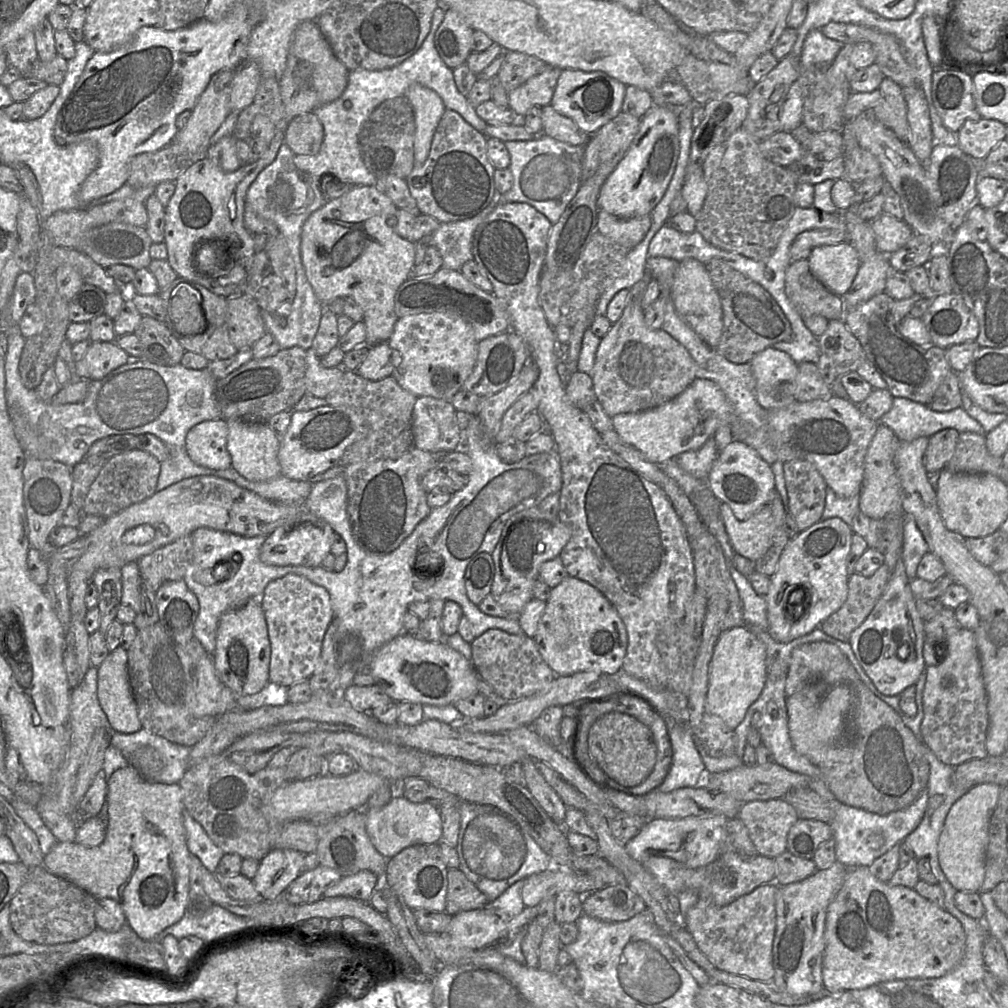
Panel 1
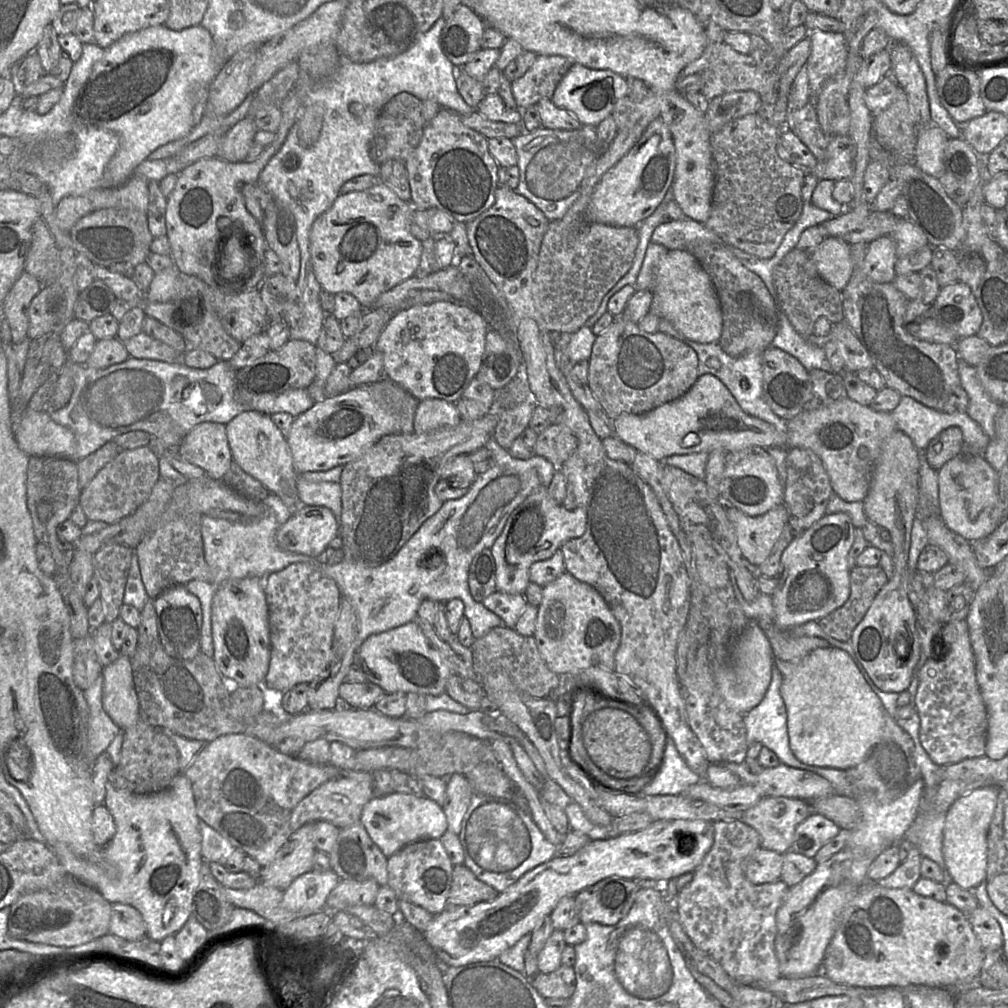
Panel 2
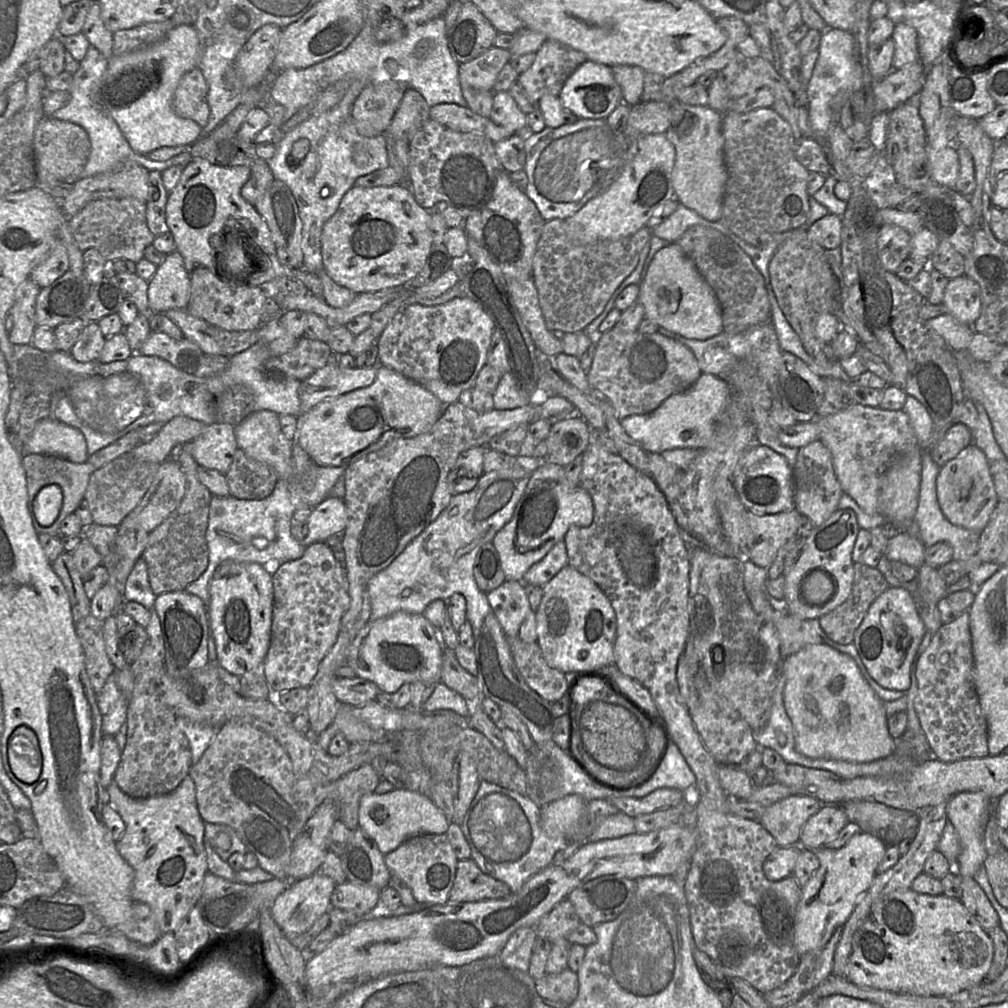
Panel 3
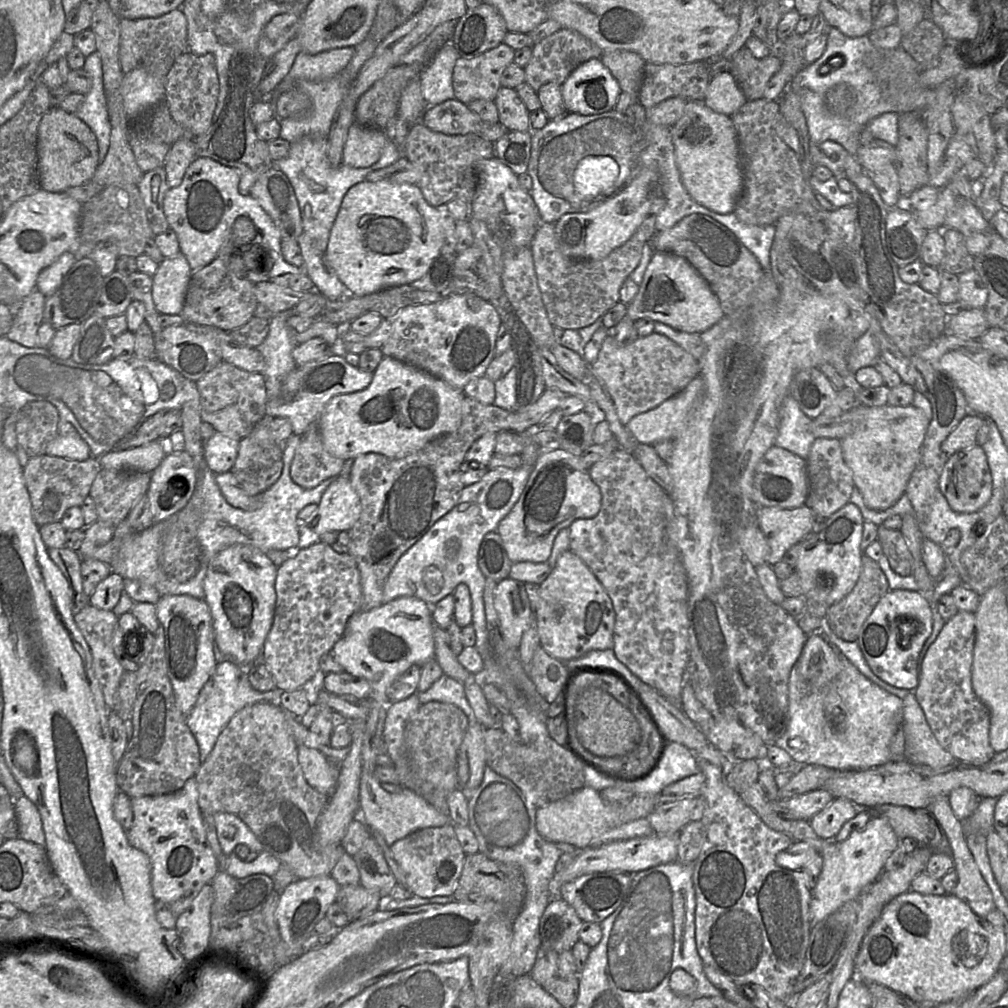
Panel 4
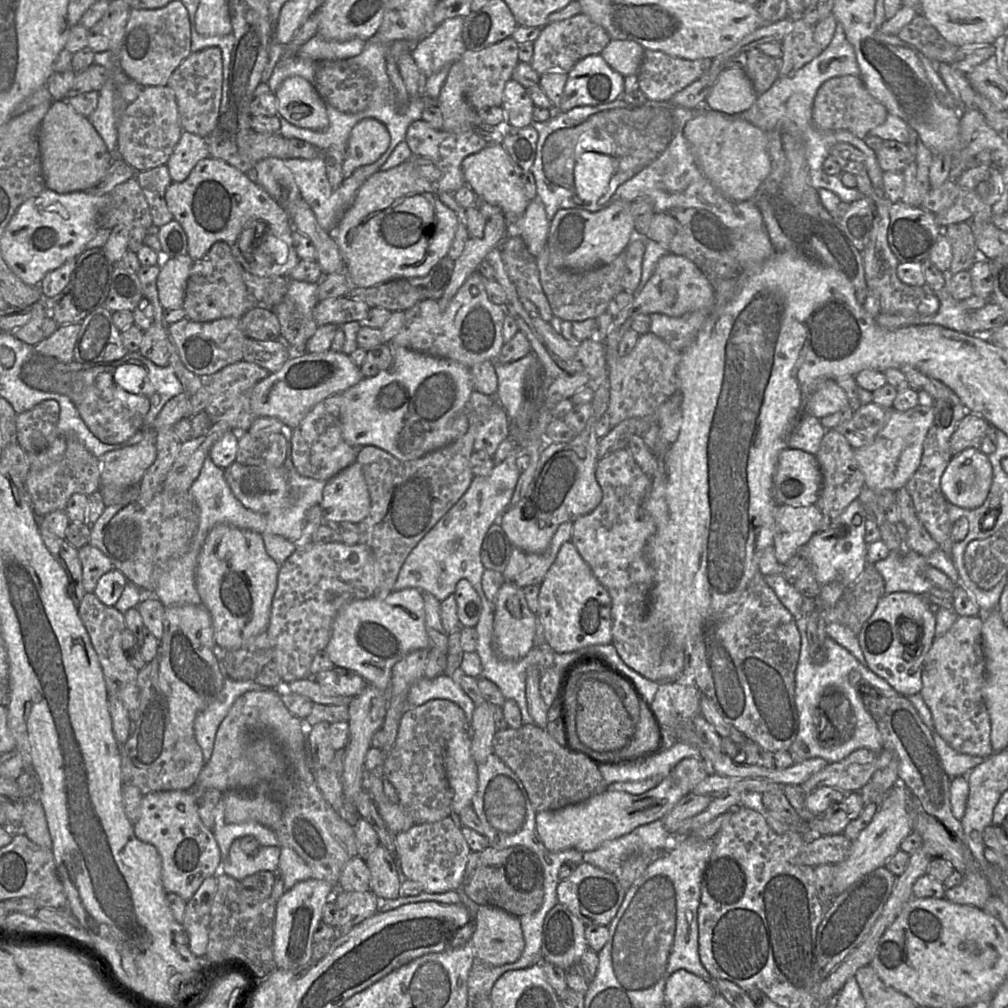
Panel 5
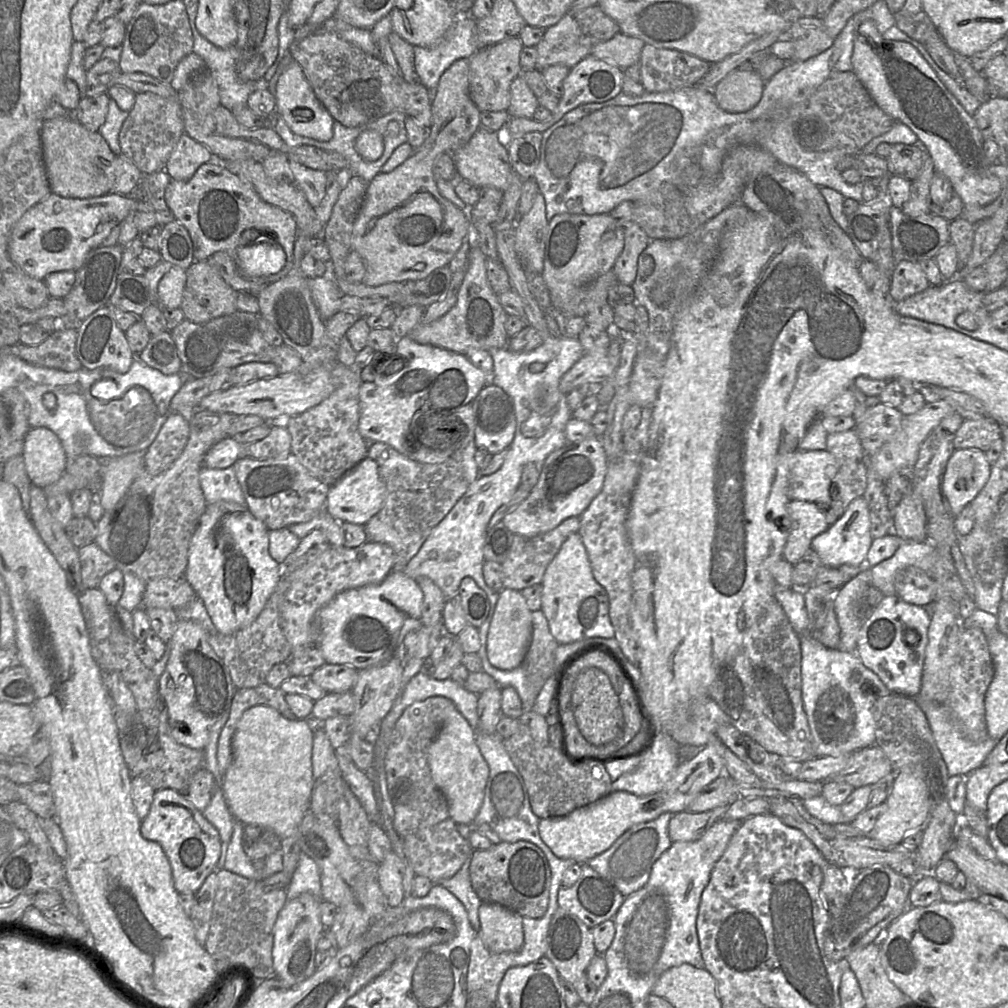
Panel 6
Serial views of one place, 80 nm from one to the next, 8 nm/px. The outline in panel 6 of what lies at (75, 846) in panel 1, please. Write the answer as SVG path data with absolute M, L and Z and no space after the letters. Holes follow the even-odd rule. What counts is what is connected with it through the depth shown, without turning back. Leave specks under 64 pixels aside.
M171 788L157 790L149 813L141 822L140 832L145 839L162 846L171 865L174 887L179 893L196 895L206 878L215 872L221 857L219 832L184 792Z

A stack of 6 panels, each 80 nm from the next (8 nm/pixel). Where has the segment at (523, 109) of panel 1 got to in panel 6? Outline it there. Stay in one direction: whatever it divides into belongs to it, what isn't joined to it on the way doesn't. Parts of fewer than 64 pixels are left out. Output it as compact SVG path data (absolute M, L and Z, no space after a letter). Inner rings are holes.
M599 5L584 9L570 9L556 24L545 28L542 39L535 46L537 49L536 69L542 70L550 65L564 65L572 68L590 55L596 44L611 39L619 31L618 24L606 15Z

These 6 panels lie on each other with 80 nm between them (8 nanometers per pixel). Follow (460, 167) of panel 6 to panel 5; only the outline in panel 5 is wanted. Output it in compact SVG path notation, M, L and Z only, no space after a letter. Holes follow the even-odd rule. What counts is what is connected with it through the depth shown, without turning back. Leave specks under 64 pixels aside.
M490 140L482 150L467 156L462 162L462 172L466 184L473 190L479 200L498 206L501 209L507 223L507 236L516 234L516 223L524 214L530 200L524 193L521 176L516 173L514 164L502 144Z

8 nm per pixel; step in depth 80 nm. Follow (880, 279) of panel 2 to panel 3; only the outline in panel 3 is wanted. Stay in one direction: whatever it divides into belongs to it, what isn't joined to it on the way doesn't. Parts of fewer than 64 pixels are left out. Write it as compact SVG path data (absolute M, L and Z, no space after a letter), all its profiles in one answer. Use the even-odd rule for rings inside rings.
M894 225L882 226L878 239L878 258L882 268L896 274L902 262L910 257L911 234Z

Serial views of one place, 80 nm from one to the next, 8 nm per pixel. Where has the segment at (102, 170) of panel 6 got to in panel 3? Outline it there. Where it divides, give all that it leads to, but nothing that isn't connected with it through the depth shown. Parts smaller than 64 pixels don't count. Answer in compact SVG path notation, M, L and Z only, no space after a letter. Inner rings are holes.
M45 116L34 133L34 160L37 180L49 185L73 184L81 176L91 152L88 133L81 126Z

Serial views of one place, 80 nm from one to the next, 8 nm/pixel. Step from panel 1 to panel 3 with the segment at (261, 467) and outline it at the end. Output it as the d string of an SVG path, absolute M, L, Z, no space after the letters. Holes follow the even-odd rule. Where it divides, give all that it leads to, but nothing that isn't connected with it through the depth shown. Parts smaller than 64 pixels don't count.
M255 411L234 427L238 449L250 458L273 467L278 480L293 476L292 444L281 431L278 414Z

